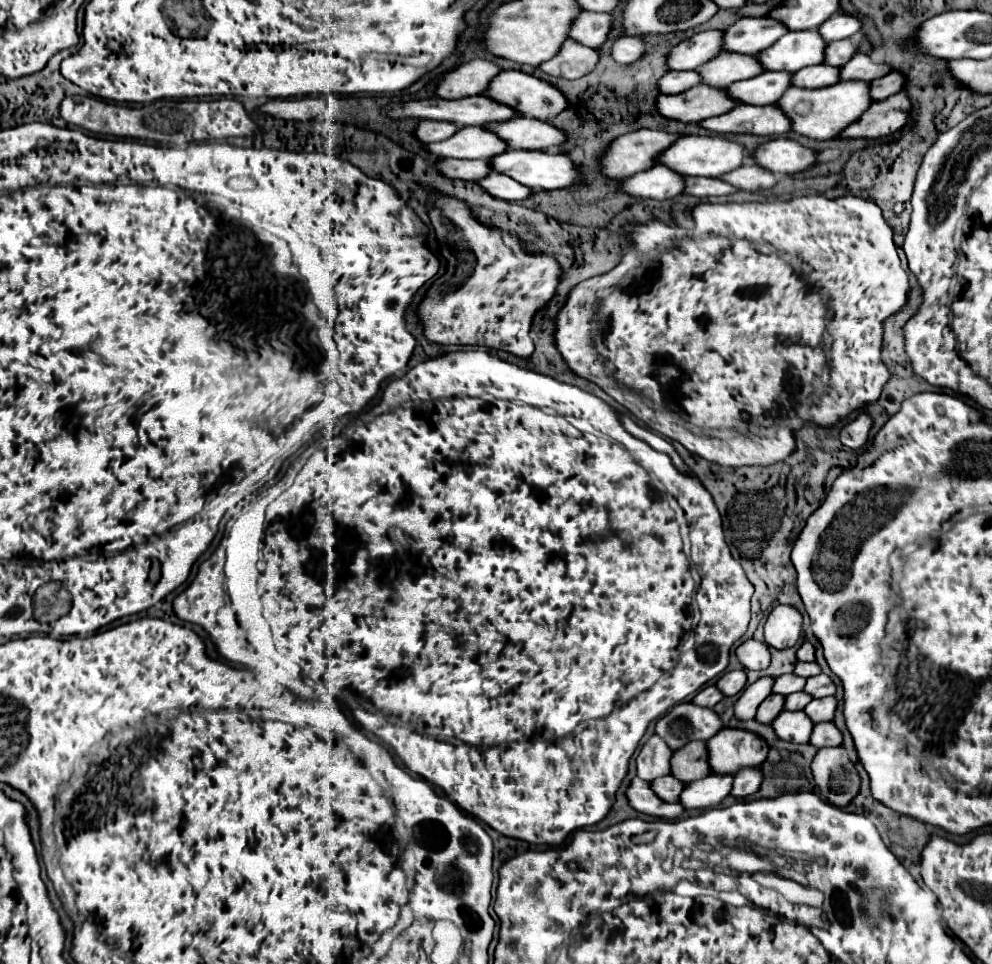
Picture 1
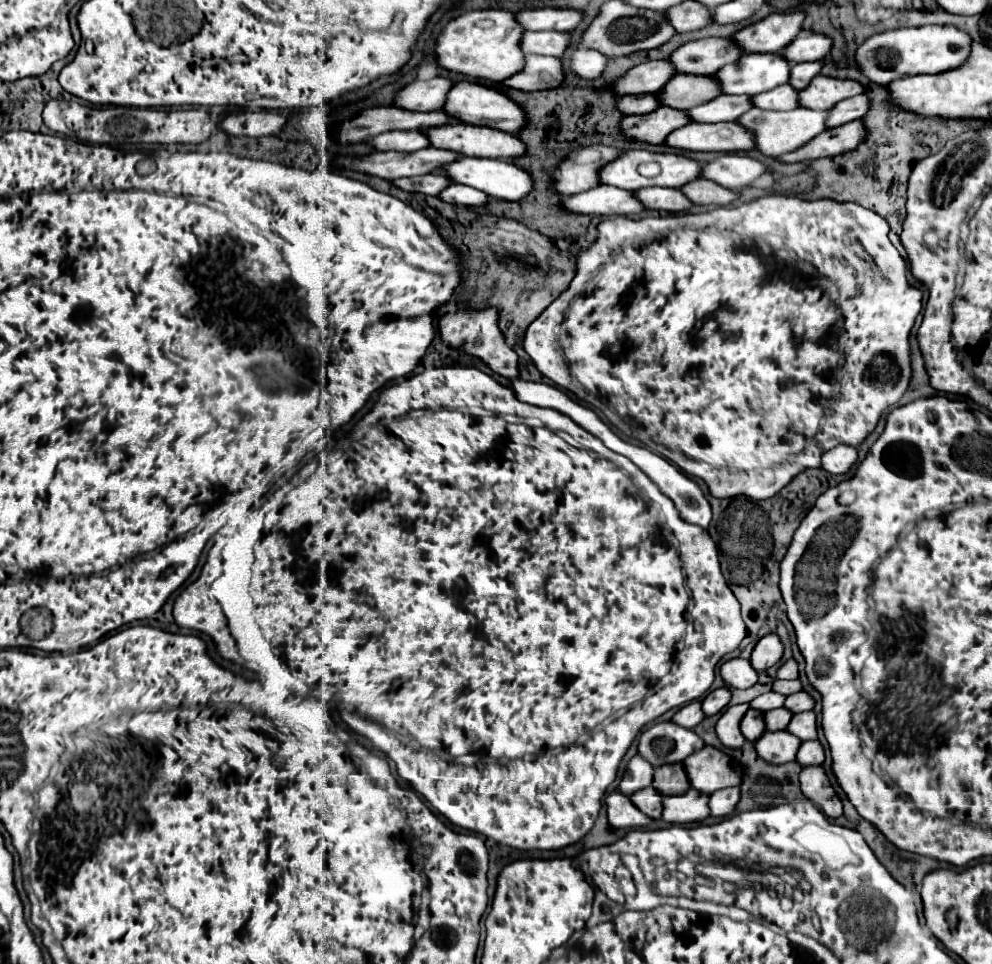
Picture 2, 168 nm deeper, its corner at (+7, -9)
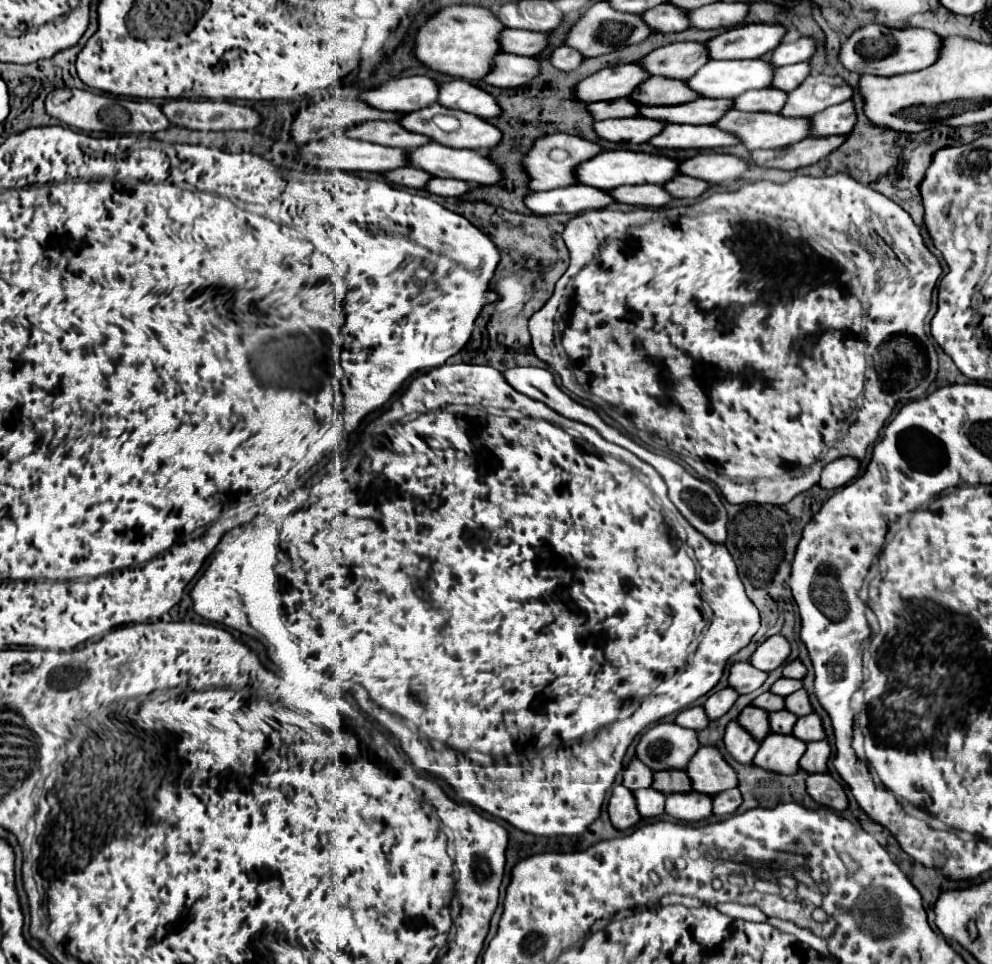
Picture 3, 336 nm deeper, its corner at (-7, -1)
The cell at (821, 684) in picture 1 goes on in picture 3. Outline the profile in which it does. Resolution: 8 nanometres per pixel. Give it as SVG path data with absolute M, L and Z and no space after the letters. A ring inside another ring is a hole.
M797 690L791 696L785 698L785 708L789 712L793 712L795 716L807 716L813 712L811 704L809 704L809 694L805 690Z

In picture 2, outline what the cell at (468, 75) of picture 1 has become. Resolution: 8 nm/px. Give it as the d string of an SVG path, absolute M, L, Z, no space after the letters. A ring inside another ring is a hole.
M437 76L431 80L415 80L409 86L405 86L401 92L395 96L395 106L399 108L409 108L409 110L421 110L421 112L431 112L431 110L441 110L443 104L447 102L447 94L453 88L453 80L445 76Z

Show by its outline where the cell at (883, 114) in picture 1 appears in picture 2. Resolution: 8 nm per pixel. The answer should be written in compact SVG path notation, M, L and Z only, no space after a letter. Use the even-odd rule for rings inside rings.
M861 120L847 122L839 128L829 128L821 132L821 136L815 136L809 144L801 146L797 152L789 152L781 156L783 162L811 162L825 156L837 156L855 150L861 142L865 142L867 128Z

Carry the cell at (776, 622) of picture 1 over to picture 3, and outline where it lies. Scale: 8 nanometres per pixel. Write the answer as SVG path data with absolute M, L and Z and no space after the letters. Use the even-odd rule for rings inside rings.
M775 634L775 636L767 638L763 644L759 644L759 648L753 652L749 662L763 672L771 672L771 670L783 666L789 654L791 654L791 646L785 640L785 636Z

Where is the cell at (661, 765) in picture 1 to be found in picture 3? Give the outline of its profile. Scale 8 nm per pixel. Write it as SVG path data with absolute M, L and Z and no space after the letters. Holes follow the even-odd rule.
M633 758L631 764L627 766L627 770L623 772L623 786L629 788L631 792L641 790L641 788L649 788L651 786L651 776L653 776L653 772L643 762Z

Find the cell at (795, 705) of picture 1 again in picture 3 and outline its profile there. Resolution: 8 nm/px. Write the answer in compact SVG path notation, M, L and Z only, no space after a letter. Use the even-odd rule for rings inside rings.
M787 710L769 714L769 726L771 726L771 732L775 732L775 734L791 734L795 722L797 722L797 718Z

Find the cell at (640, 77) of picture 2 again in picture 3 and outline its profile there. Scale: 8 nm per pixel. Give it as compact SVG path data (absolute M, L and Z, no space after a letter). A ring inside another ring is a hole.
M623 64L613 68L603 68L575 86L575 96L585 102L601 102L601 100L617 100L631 94L643 80L649 76L637 64Z

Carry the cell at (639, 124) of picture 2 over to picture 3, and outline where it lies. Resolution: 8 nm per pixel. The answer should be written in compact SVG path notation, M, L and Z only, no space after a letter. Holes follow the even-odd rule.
M641 116L621 118L621 120L601 120L593 124L593 130L599 138L609 142L631 142L641 144L653 138L659 130L663 130L663 122L653 122Z

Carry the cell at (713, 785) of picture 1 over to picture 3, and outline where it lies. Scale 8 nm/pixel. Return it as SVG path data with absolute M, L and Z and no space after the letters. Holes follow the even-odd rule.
M699 792L667 796L665 812L681 822L699 822L711 816L711 796Z

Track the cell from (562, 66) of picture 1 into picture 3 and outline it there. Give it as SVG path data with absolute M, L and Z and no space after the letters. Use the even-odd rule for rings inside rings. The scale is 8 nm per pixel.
M497 54L491 60L489 72L483 76L483 82L497 88L517 88L527 84L539 72L539 62L527 56L507 56Z

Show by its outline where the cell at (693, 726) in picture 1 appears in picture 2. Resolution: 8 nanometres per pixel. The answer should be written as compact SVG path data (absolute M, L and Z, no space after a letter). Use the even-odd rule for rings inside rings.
M673 720L653 724L639 738L639 754L655 768L677 760L683 762L687 756L701 750L703 746L703 738L699 738L689 728L675 724Z

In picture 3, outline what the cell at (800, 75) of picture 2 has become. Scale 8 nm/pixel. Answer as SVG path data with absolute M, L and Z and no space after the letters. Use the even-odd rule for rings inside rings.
M807 62L775 68L771 88L779 88L783 92L789 92L791 88L797 88L807 78L807 74L809 74L809 64Z

